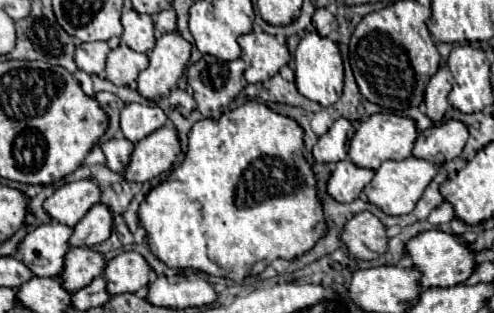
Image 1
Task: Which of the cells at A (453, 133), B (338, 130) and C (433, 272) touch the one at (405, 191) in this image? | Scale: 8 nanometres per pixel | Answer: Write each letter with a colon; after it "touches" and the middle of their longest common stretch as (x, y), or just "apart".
A: touches (425, 160)
B: apart
C: apart

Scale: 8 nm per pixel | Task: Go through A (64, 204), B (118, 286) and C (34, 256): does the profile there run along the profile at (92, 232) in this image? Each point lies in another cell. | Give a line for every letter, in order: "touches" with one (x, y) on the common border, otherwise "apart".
A: touches (84, 214)
B: apart
C: touches (69, 238)

